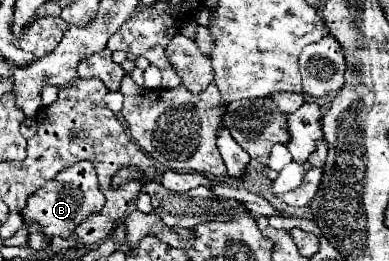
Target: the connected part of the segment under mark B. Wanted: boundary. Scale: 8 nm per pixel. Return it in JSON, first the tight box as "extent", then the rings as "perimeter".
{"extent":[22,161,104,237],"perimeter":[[[90,161],[76,163],[68,169],[62,169],[54,179],[50,179],[42,189],[38,189],[36,195],[28,197],[28,205],[22,211],[24,219],[36,221],[42,225],[46,237],[70,237],[74,229],[90,215],[100,211],[104,205],[104,195],[100,191],[96,169]]]}

